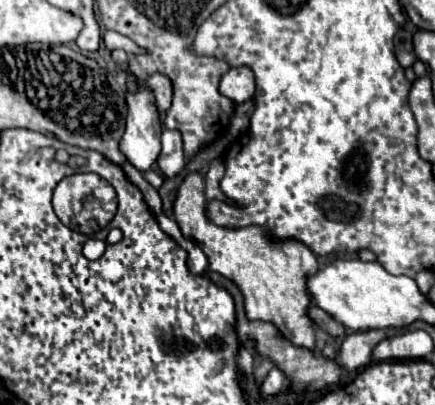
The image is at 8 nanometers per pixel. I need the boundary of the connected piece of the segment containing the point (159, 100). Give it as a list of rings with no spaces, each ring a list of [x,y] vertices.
[[[152,74],[146,84],[144,84],[148,90],[152,90],[154,94],[154,104],[158,108],[160,114],[164,114],[168,108],[170,108],[170,102],[172,102],[172,82],[164,76],[164,74]]]

